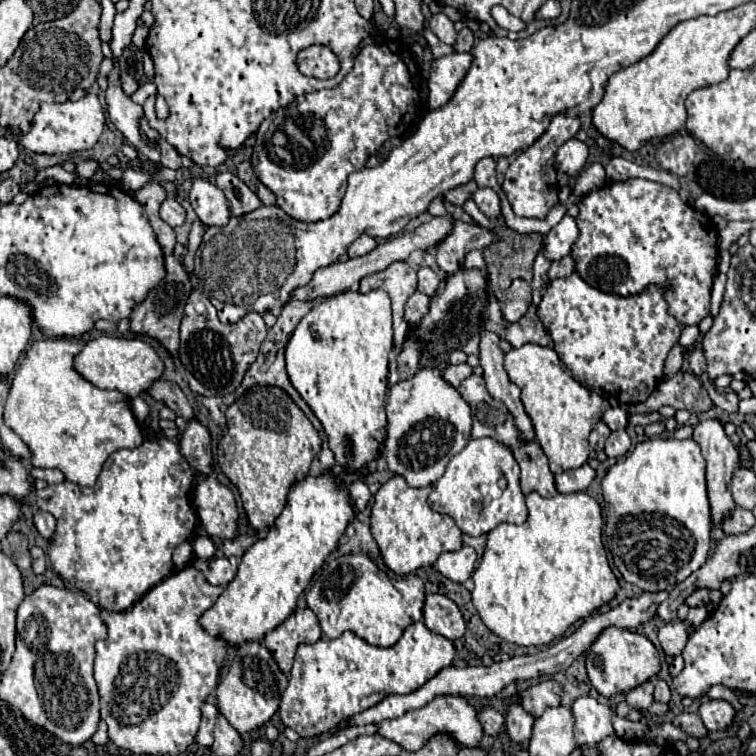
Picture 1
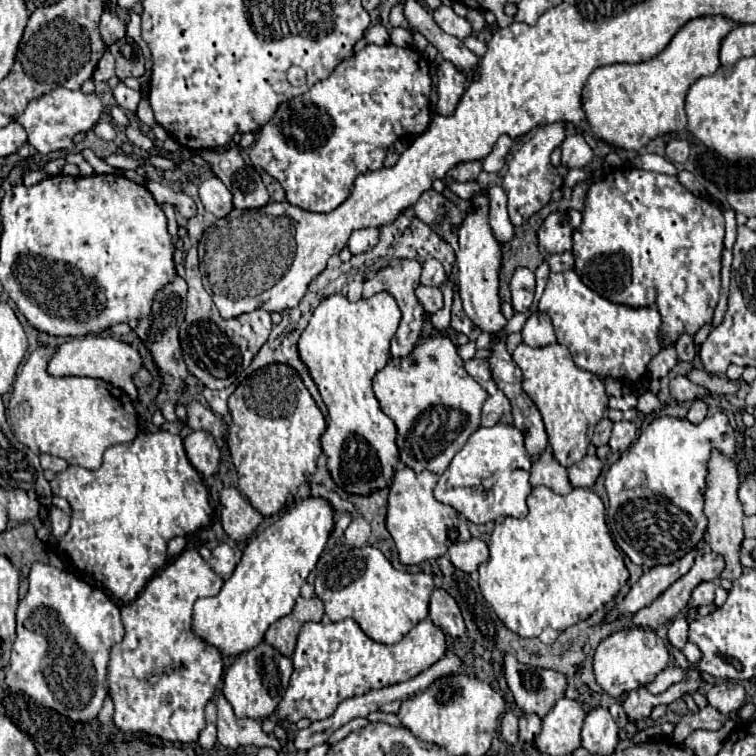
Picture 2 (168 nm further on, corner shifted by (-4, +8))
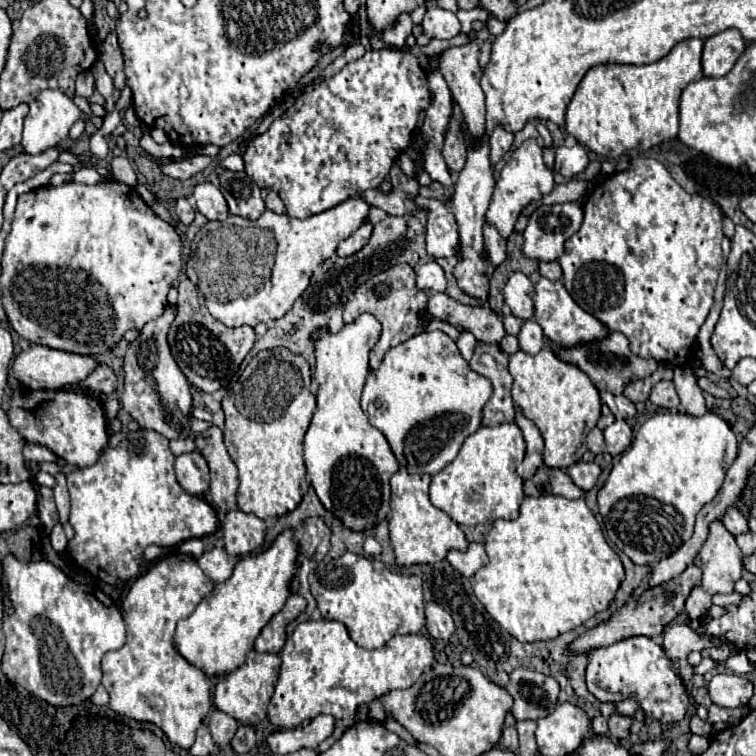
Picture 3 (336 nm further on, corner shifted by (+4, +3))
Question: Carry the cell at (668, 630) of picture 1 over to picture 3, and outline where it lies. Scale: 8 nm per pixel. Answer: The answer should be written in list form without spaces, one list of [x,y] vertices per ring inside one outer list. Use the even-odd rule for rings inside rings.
[[[668,625],[664,629],[664,651],[666,655],[674,659],[686,659],[690,651],[700,651],[702,647],[714,645],[714,639],[702,639],[700,635],[694,635],[694,631],[688,625]]]

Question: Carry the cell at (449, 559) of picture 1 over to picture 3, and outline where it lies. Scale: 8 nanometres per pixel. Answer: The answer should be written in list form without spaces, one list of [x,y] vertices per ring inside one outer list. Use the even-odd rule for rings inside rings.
[[[470,543],[468,551],[464,551],[464,553],[452,549],[446,559],[464,577],[472,577],[482,565],[488,563],[488,557],[486,557],[486,551],[484,551],[482,543]]]

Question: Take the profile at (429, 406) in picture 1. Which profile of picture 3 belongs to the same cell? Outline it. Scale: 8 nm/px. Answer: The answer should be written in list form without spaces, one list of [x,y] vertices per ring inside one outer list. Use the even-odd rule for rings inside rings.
[[[432,331],[414,335],[406,343],[392,347],[380,367],[376,371],[370,371],[362,391],[362,411],[366,413],[368,421],[384,433],[392,447],[392,453],[402,467],[406,467],[410,473],[436,475],[458,455],[464,439],[480,427],[482,407],[488,403],[490,395],[490,381],[470,371],[456,343],[446,333]]]

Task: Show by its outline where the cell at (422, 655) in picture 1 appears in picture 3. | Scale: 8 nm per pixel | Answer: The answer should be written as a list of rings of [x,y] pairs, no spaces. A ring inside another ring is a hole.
[[[338,621],[298,623],[282,649],[282,667],[276,691],[268,705],[268,719],[280,729],[294,729],[316,715],[330,713],[342,719],[340,729],[318,745],[318,753],[328,751],[346,729],[354,725],[356,707],[392,689],[412,687],[426,665],[434,663],[432,643],[424,635],[396,635],[382,649],[368,651],[356,645],[346,627]]]

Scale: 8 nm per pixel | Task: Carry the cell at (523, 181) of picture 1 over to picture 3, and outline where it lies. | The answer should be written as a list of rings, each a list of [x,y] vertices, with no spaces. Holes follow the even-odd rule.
[[[526,139],[510,157],[510,161],[504,165],[500,179],[496,181],[494,195],[490,201],[490,209],[486,213],[486,221],[490,221],[502,237],[508,237],[514,231],[514,225],[522,213],[522,209],[532,203],[542,199],[546,193],[550,193],[554,187],[554,177],[552,171],[544,165],[542,159],[542,147],[538,145],[536,139]]]

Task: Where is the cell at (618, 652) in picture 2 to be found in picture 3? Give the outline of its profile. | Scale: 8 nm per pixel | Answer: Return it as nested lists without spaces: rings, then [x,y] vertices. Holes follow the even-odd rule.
[[[628,637],[614,645],[598,647],[588,657],[590,661],[586,669],[586,685],[598,701],[618,703],[636,697],[644,713],[662,723],[674,723],[686,715],[688,695],[676,677],[670,659],[666,659],[662,647],[650,637]]]

